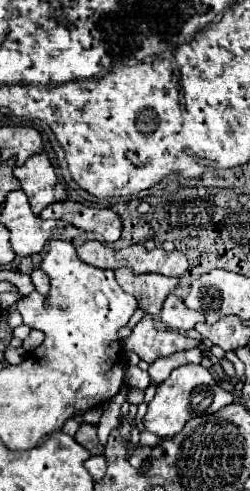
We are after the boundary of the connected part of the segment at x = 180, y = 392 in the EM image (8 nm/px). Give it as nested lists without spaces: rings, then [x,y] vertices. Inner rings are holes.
[[[187,363],[187,365],[173,369],[171,375],[167,377],[167,381],[161,387],[157,387],[157,395],[147,405],[145,429],[161,439],[167,439],[167,437],[173,437],[175,433],[179,433],[189,419],[199,417],[199,415],[207,415],[207,413],[215,413],[229,403],[233,403],[233,393],[223,391],[217,385],[217,381],[209,369],[205,369],[203,365]],[[155,401],[157,401],[157,405],[155,405]]]

